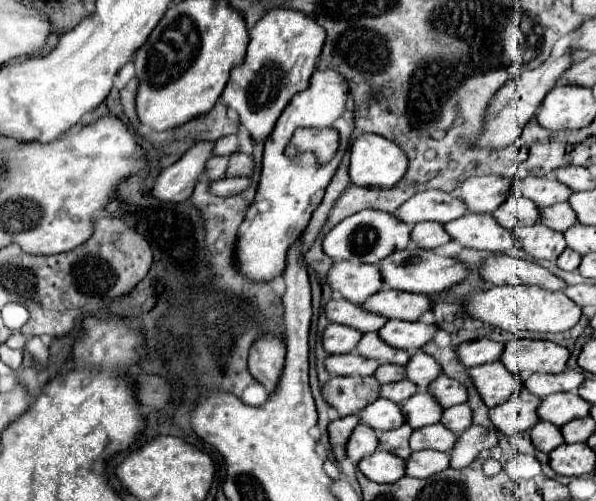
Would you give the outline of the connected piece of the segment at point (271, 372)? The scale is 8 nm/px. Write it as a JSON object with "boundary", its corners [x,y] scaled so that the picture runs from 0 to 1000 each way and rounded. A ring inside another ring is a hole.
{"boundary":[[[443,667],[423,687],[416,735],[419,747],[446,774],[450,786],[456,786],[470,762],[477,739],[477,711],[480,711],[477,683],[456,667]]]}

